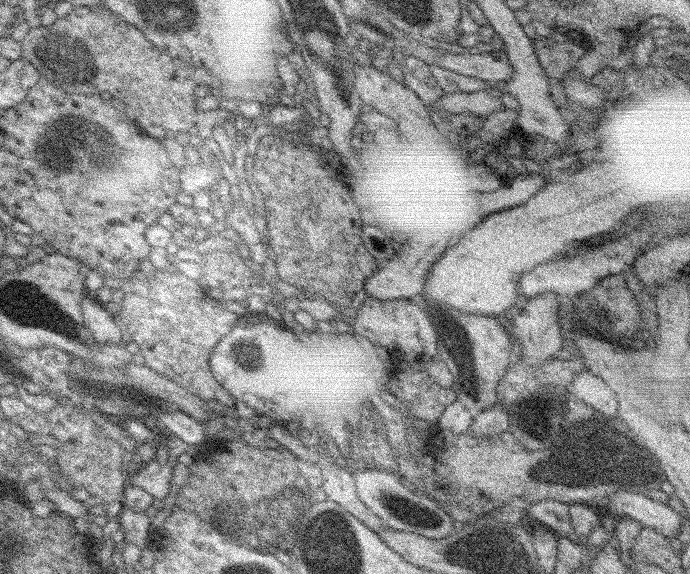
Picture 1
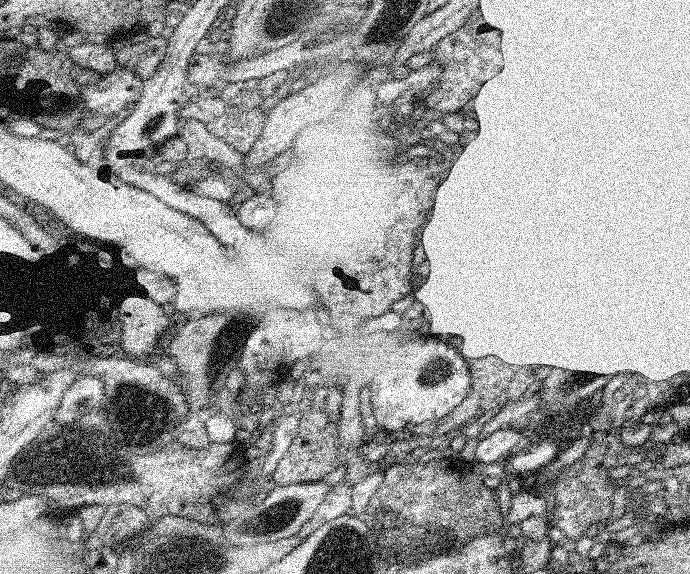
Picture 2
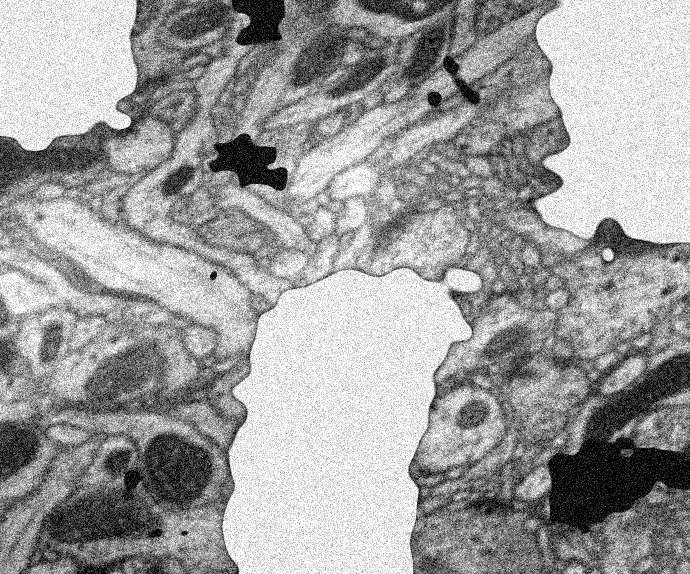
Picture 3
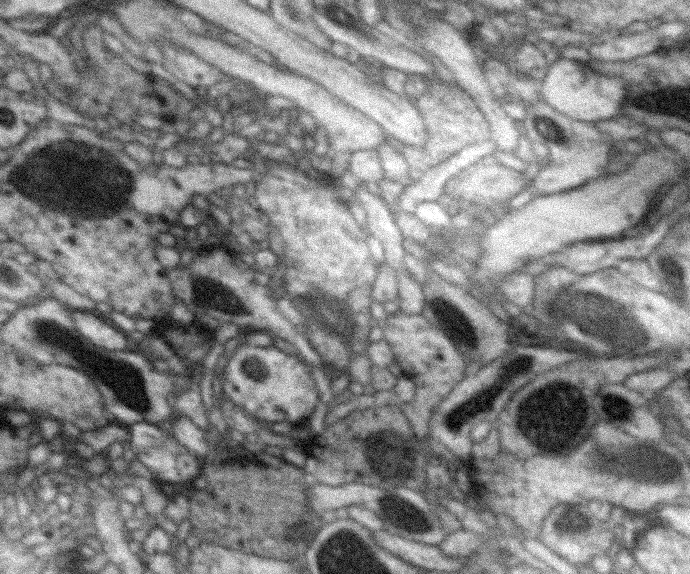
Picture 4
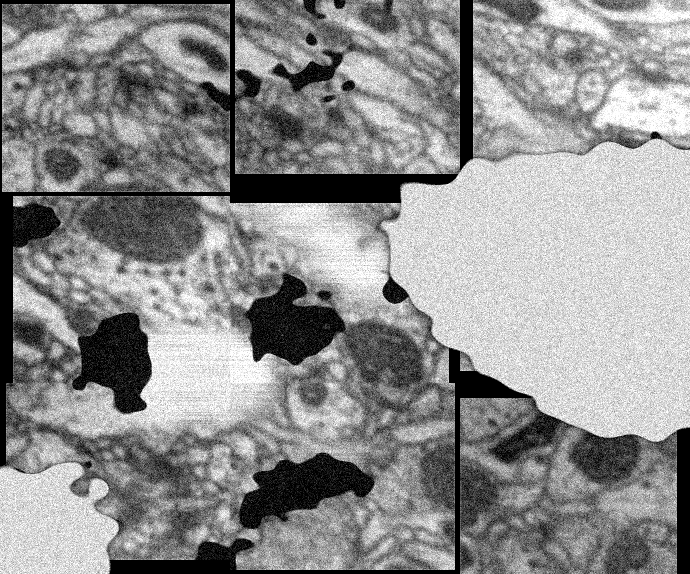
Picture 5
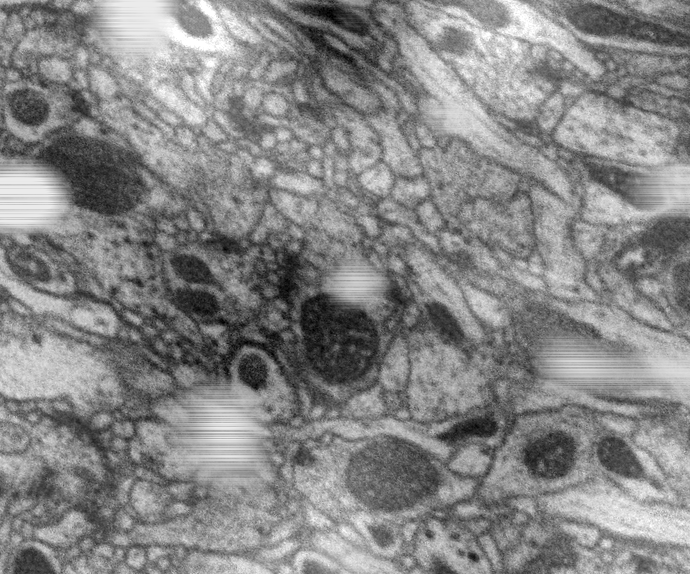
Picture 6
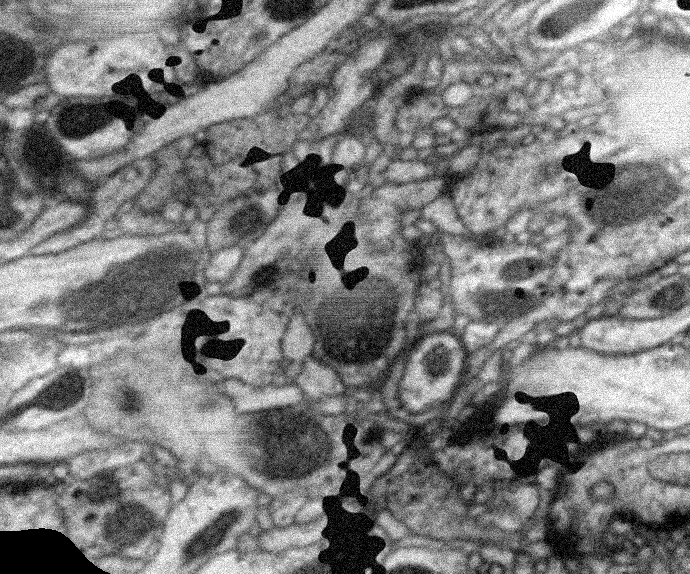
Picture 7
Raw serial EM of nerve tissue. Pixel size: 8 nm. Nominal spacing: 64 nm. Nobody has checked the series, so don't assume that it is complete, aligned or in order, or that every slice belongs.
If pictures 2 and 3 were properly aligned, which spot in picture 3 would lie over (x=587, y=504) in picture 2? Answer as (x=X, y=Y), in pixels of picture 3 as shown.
(x=628, y=543)

